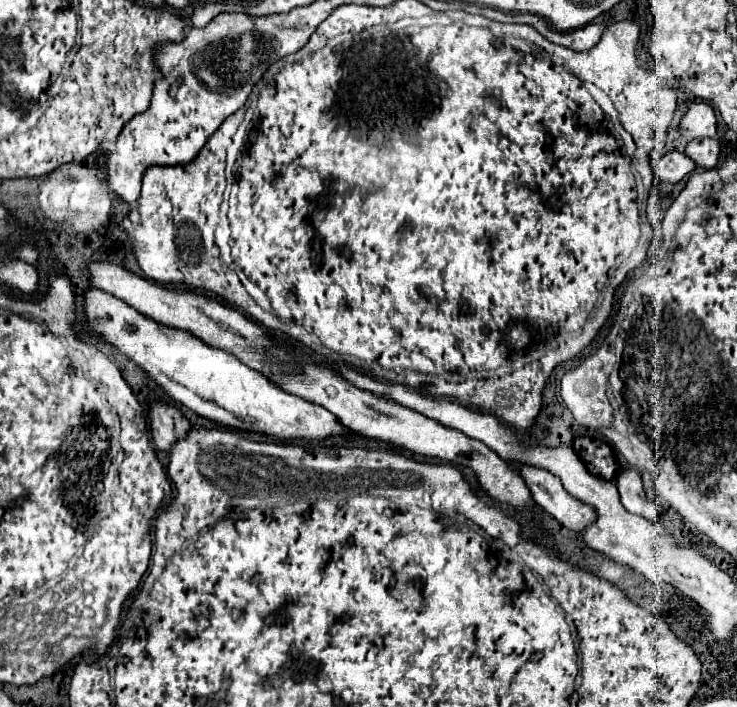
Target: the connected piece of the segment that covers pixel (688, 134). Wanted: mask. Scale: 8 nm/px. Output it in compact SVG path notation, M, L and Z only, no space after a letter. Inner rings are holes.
M692 103L680 123L682 135L692 141L716 135L716 113L708 103Z

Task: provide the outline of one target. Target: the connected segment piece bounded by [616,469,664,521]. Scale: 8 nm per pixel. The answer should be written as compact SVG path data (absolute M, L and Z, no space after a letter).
M622 469L616 477L616 485L618 485L618 491L620 491L620 501L630 513L642 515L648 521L654 521L656 517L662 517L662 513L664 513L662 503L648 503L646 501L644 489L640 487L638 471Z

